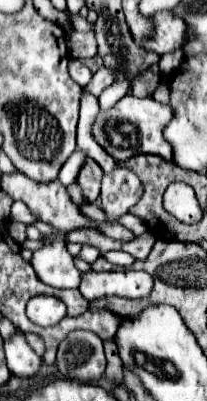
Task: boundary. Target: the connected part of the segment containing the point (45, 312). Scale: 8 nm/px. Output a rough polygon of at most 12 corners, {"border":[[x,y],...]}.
{"border":[[37,295],[27,303],[27,317],[39,327],[57,325],[65,303]]}

